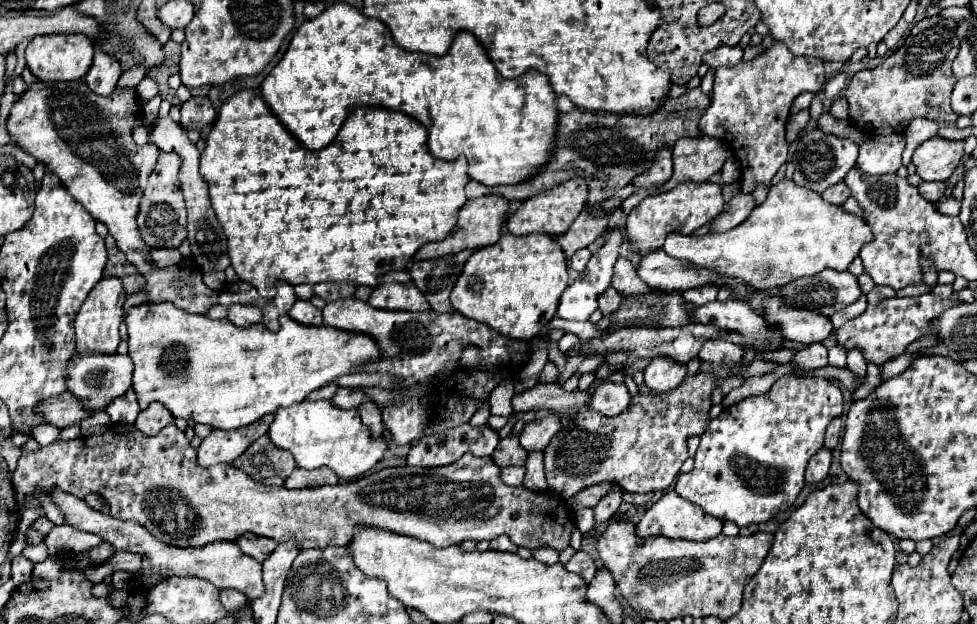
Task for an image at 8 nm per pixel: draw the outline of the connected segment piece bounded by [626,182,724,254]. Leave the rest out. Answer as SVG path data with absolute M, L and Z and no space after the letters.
M684 182L672 188L670 192L658 194L658 196L648 196L644 198L638 206L634 206L628 214L628 224L626 224L626 234L634 242L636 250L650 252L654 248L662 248L666 234L672 230L682 230L682 232L694 232L706 222L714 220L724 208L722 200L722 188L720 184L714 182Z

